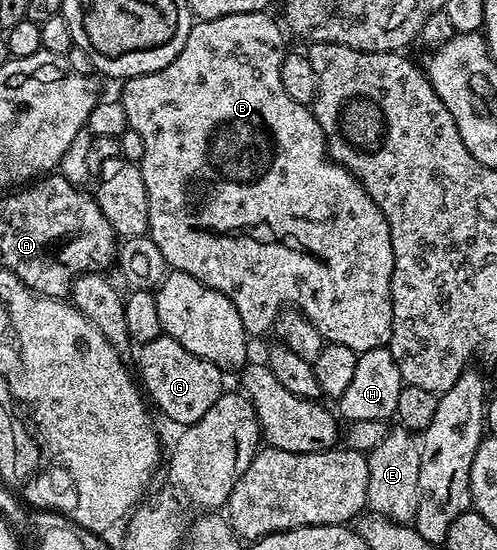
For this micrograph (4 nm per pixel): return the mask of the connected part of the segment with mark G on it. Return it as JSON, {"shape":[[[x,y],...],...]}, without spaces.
{"shape":[[[161,333],[154,337],[154,341],[139,344],[137,351],[140,352],[136,355],[134,371],[139,386],[150,400],[151,406],[157,412],[160,410],[172,423],[187,425],[198,421],[198,417],[203,417],[213,407],[214,401],[225,394],[226,375],[221,367],[190,353],[190,349],[182,349],[174,337]]]}

